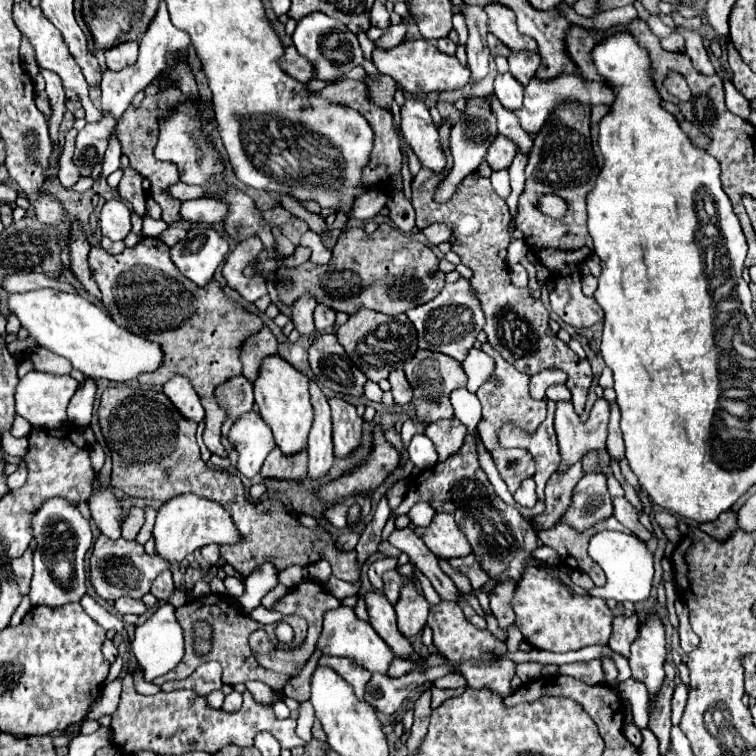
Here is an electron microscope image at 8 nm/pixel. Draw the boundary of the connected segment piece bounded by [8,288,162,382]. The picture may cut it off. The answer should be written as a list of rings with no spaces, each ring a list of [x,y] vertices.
[[[40,288],[8,296],[8,310],[16,314],[22,328],[38,346],[64,356],[88,378],[106,378],[112,382],[126,382],[140,372],[152,372],[160,366],[160,346],[134,336],[130,330],[120,328],[96,304],[70,292],[54,288]]]

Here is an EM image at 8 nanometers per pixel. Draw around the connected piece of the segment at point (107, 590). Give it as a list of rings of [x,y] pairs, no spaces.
[[[100,536],[96,544],[92,546],[92,556],[90,556],[90,584],[94,586],[96,594],[100,598],[112,602],[120,596],[130,596],[134,600],[140,600],[146,592],[150,592],[150,586],[154,578],[162,572],[168,570],[170,564],[164,560],[160,554],[146,554],[144,546],[138,542],[128,542],[124,538],[110,540],[108,536]]]

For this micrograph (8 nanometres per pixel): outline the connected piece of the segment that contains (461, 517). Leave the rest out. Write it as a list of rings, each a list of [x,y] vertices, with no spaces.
[[[478,432],[466,434],[462,448],[454,452],[448,460],[438,462],[434,468],[416,474],[410,480],[408,492],[402,504],[396,508],[396,514],[408,514],[408,510],[420,500],[428,502],[436,512],[452,514],[458,528],[472,544],[480,568],[488,572],[490,580],[496,584],[504,584],[508,580],[518,584],[518,580],[524,576],[524,570],[528,568],[528,560],[534,560],[532,552],[538,548],[538,536],[536,532],[532,532],[532,524],[528,524],[528,520],[522,518],[516,508],[508,506],[494,492],[494,486],[490,484],[478,460],[478,440]]]

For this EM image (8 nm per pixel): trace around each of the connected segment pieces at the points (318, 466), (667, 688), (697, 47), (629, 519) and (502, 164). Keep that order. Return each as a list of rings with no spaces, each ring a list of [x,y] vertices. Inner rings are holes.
[[[310,380],[310,398],[314,406],[314,424],[308,436],[308,458],[310,458],[308,476],[318,478],[330,470],[334,460],[332,418],[330,418],[328,400],[314,380]]]
[[[664,664],[666,670],[666,678],[662,684],[662,690],[656,694],[654,700],[654,714],[650,716],[648,728],[654,732],[654,736],[660,742],[660,754],[666,754],[668,744],[670,744],[670,700],[672,700],[672,692],[674,692],[674,684],[676,684],[676,666],[674,664]]]
[[[676,26],[676,34],[680,34],[686,42],[686,54],[690,56],[694,68],[702,74],[714,74],[714,66],[708,58],[708,52],[702,44],[702,36],[698,34],[698,30],[694,28],[684,28],[684,26]]]
[[[614,498],[614,518],[624,524],[626,528],[630,528],[638,538],[642,538],[644,542],[648,542],[652,538],[652,532],[646,530],[640,522],[638,522],[638,512],[634,510],[634,506],[626,500],[626,498]]]
[[[498,134],[496,140],[492,142],[492,146],[488,148],[486,162],[490,164],[490,168],[492,168],[494,172],[498,172],[498,170],[506,170],[506,168],[512,164],[514,154],[516,154],[514,144],[512,144],[508,138],[504,138],[504,136]]]

